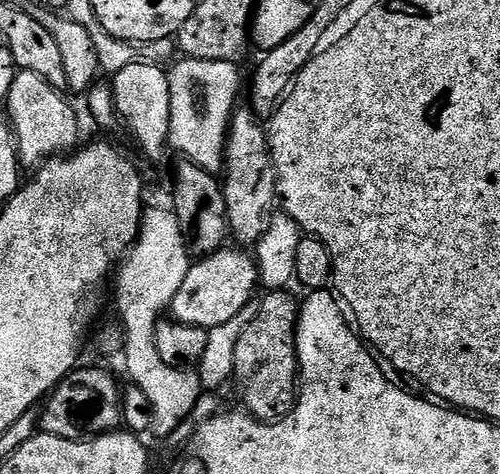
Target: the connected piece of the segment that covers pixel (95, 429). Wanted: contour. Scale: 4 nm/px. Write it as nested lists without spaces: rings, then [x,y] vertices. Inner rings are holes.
[[[83,366],[64,377],[43,403],[40,410],[40,430],[43,433],[78,442],[81,439],[88,440],[93,436],[111,434],[121,429],[124,420],[124,396],[121,383],[116,383],[115,376],[100,366]]]

